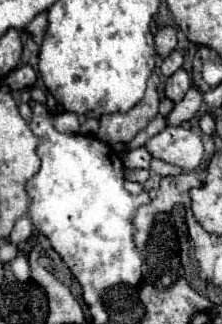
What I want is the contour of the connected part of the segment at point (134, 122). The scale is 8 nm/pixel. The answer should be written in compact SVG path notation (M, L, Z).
M152 73L152 77L148 79L146 95L134 109L130 109L128 113L102 115L96 137L108 145L116 145L116 143L128 143L130 139L136 137L136 133L146 129L146 125L158 115L160 97L156 93L156 85L158 75Z

